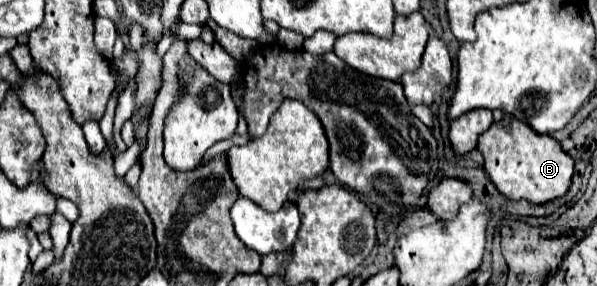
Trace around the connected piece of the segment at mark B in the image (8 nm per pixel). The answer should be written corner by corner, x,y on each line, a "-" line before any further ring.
508,116
508,128
488,128
478,142
478,152
484,156
484,170
494,186
510,200
526,198
534,204
542,204
564,196
570,188
574,174
574,160
560,148
560,144
548,134
536,134
526,122

